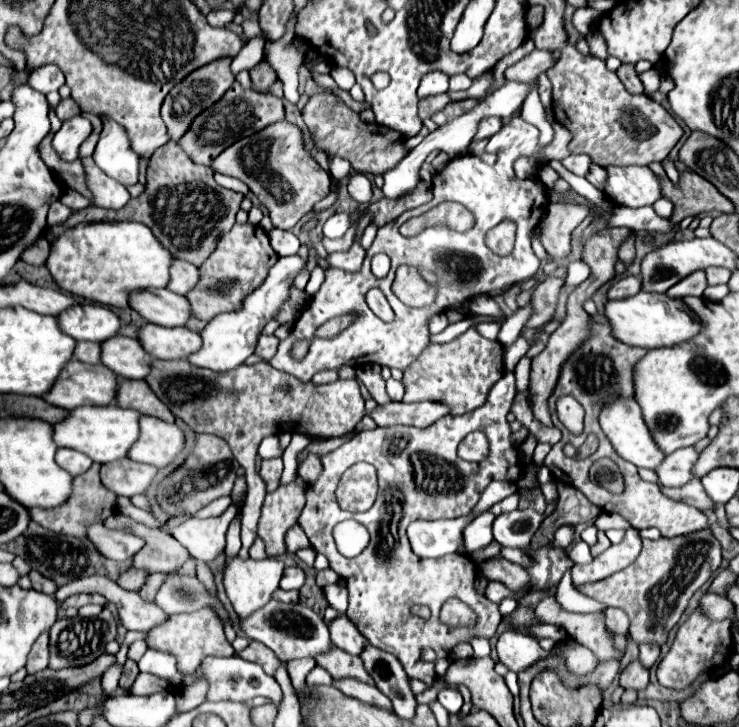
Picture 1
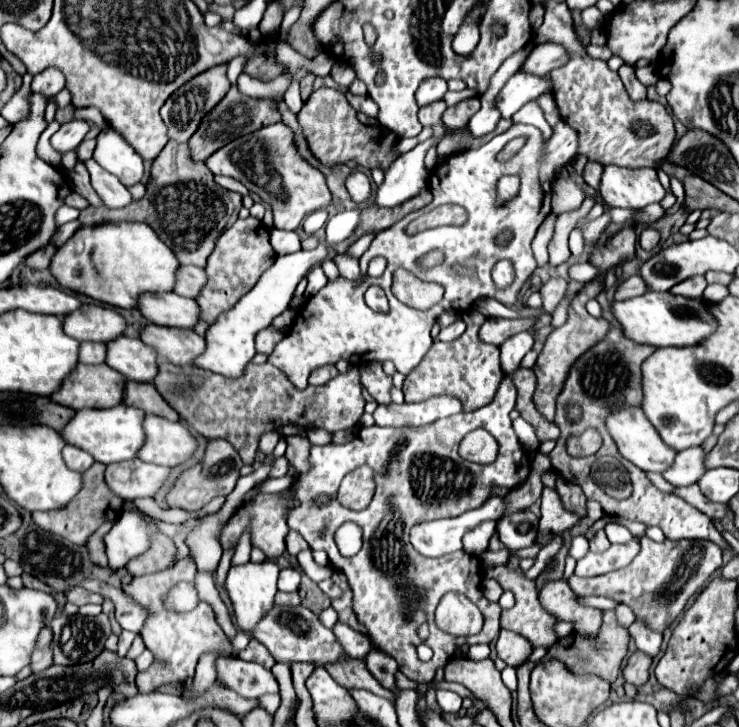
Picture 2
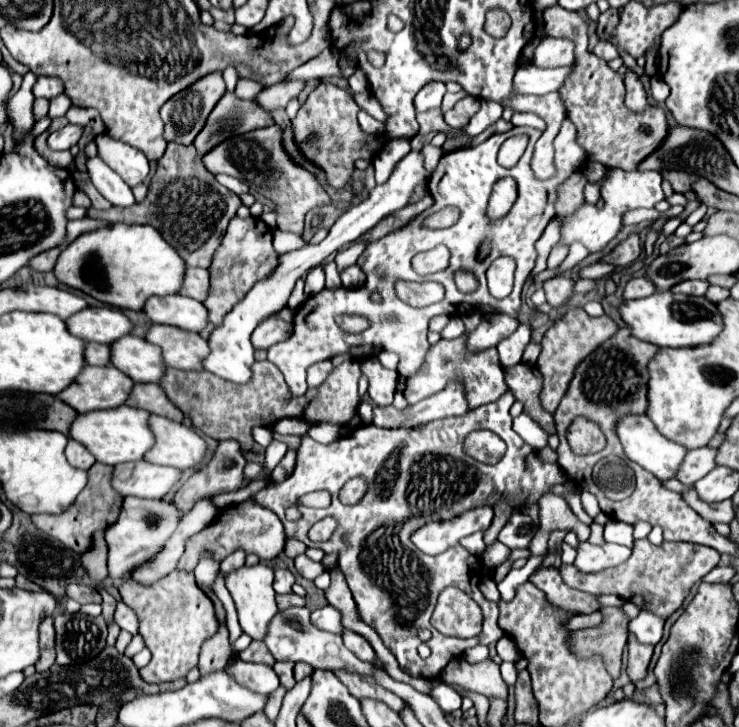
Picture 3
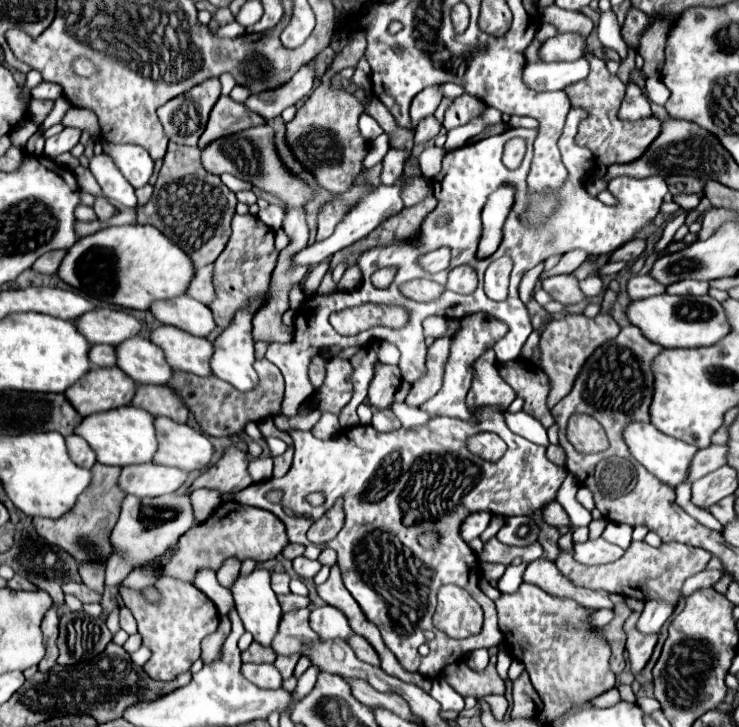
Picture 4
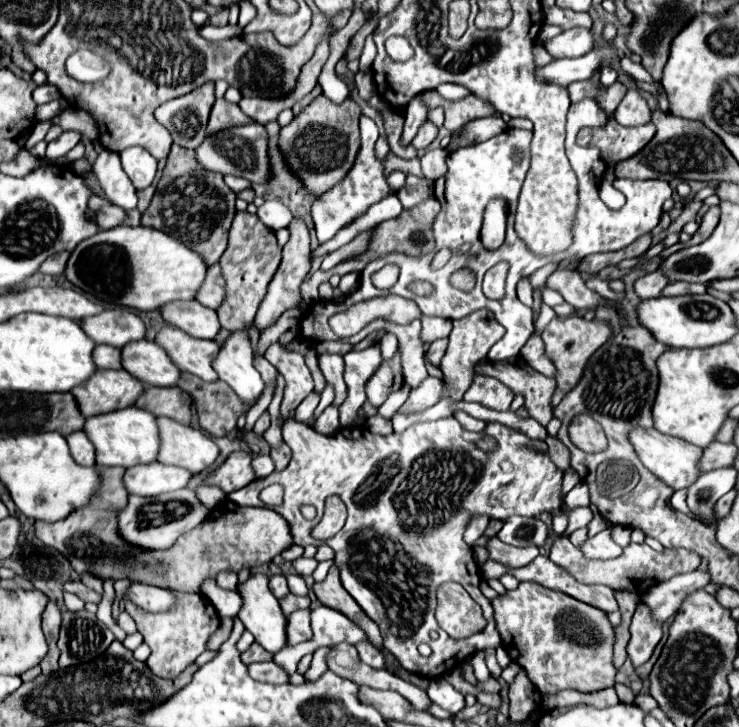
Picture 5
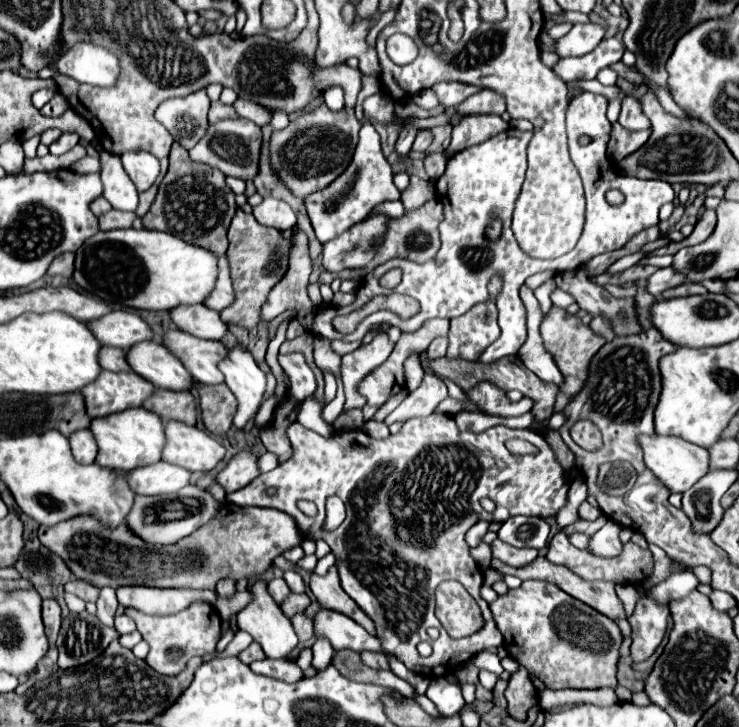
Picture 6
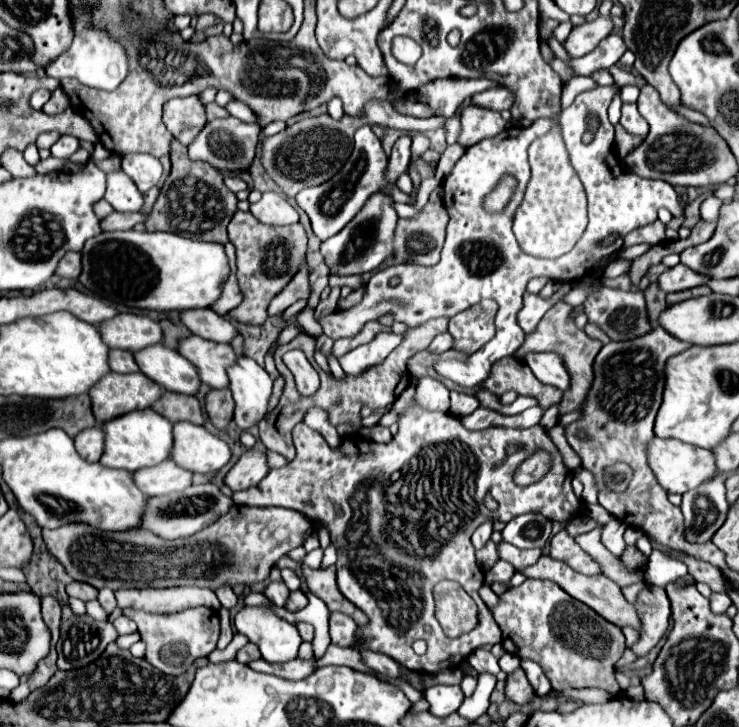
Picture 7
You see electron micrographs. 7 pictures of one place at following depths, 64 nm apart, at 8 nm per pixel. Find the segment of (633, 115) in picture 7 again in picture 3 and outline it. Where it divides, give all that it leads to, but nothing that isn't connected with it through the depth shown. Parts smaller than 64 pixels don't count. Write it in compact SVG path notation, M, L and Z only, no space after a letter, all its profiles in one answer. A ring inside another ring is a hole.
M630 70L624 78L626 84L626 108L630 112L644 112L644 108L648 108L648 100L646 100L646 90L642 86L642 82L638 80L638 76Z

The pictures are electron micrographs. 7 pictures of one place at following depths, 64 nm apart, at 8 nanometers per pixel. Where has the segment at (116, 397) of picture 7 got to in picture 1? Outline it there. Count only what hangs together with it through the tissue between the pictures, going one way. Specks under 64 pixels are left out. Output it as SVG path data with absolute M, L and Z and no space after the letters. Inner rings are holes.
M72 360L56 384L52 392L44 394L44 400L52 406L74 410L78 406L110 406L116 404L118 392L118 376L106 368L104 364L90 366Z

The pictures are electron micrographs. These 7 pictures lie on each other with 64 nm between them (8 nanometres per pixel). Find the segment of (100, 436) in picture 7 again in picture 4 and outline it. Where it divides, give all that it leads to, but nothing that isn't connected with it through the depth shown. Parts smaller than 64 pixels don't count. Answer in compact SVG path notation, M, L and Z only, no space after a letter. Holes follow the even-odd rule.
M78 434L66 436L66 446L68 446L68 454L70 454L74 464L78 464L82 468L92 468L94 466L96 454L82 436L78 436Z

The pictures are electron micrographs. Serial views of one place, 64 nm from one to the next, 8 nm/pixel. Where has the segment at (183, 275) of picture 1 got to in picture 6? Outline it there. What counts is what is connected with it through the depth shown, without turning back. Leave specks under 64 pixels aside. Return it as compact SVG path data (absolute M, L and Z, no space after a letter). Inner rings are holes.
M226 253L220 256L220 276L216 282L214 292L206 298L206 306L214 308L216 312L220 312L222 308L226 308L228 304L232 304L234 300L234 288L232 288L232 280L230 280L230 267Z

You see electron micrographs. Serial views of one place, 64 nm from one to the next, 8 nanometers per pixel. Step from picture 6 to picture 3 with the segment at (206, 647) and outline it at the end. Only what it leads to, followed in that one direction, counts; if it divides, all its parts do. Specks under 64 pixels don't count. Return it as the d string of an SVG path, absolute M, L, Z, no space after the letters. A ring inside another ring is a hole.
M174 570L148 588L134 580L126 580L120 584L118 592L122 602L136 612L140 620L140 636L144 638L146 648L152 652L152 660L140 670L140 676L152 684L184 678L188 670L198 664L202 642L218 630L214 604L196 586L194 574Z

